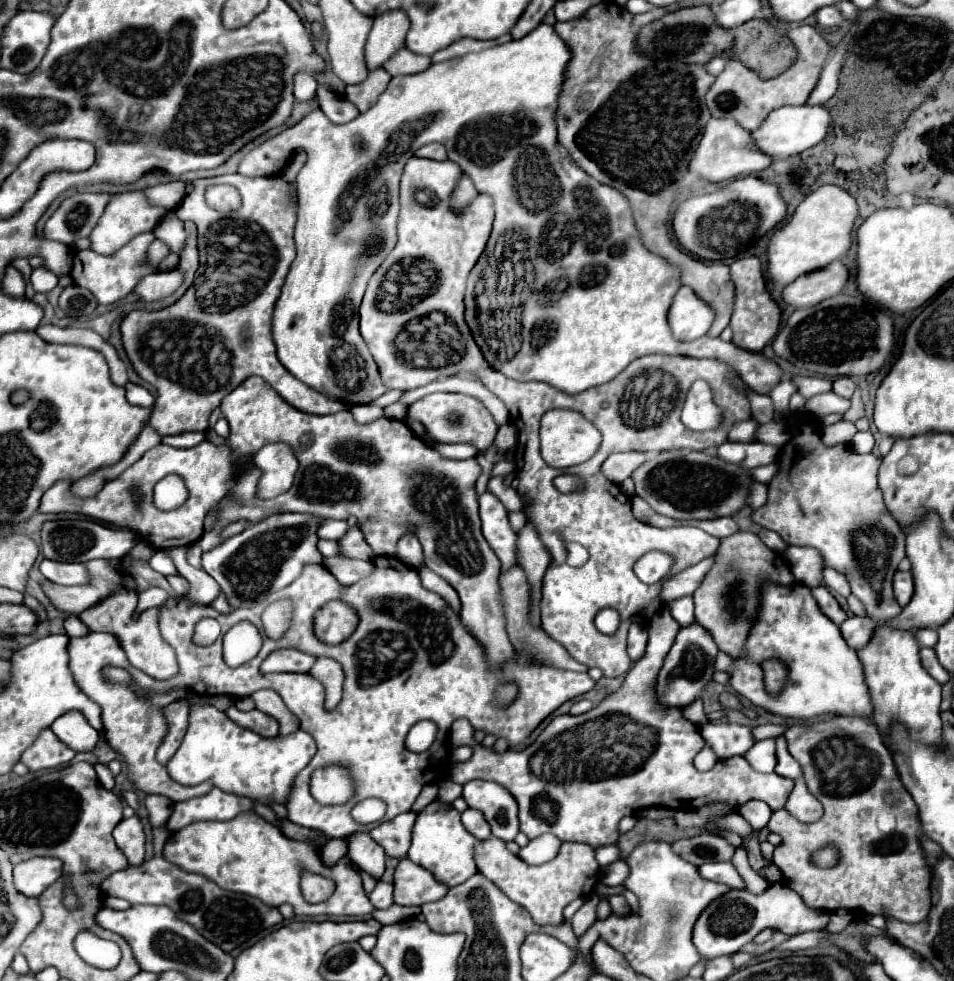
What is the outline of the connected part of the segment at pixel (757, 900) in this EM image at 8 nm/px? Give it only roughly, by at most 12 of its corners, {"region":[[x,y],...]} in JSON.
{"region":[[784,883],[730,889],[700,913],[702,959],[738,953],[762,929],[824,929]]}

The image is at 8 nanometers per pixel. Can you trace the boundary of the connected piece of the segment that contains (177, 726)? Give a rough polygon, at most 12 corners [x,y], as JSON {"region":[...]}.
{"region":[[184,701],[166,705],[168,735],[156,759],[166,765],[178,751],[186,727],[188,705]]}

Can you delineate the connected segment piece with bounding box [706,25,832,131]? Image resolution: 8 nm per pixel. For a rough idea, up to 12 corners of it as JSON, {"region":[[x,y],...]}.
{"region":[[790,29],[790,69],[758,79],[740,61],[706,95],[712,117],[760,127],[772,109],[806,103],[832,45]]}

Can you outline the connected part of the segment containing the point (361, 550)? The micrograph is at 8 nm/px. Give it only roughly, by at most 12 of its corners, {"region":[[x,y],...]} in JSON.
{"region":[[348,519],[346,537],[338,539],[342,557],[372,559],[356,519]]}

